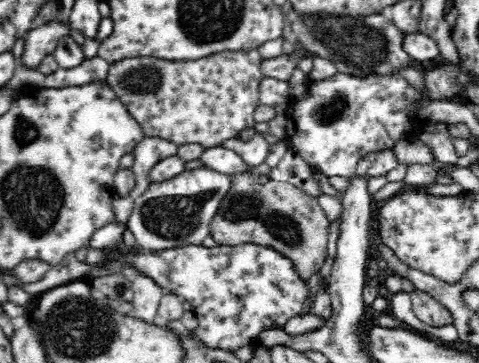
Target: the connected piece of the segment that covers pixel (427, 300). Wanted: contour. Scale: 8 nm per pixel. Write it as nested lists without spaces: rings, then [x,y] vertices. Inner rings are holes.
[[[415,289],[410,293],[415,315],[431,327],[450,326],[455,323],[454,315],[447,306],[441,304],[435,296],[427,291]]]

